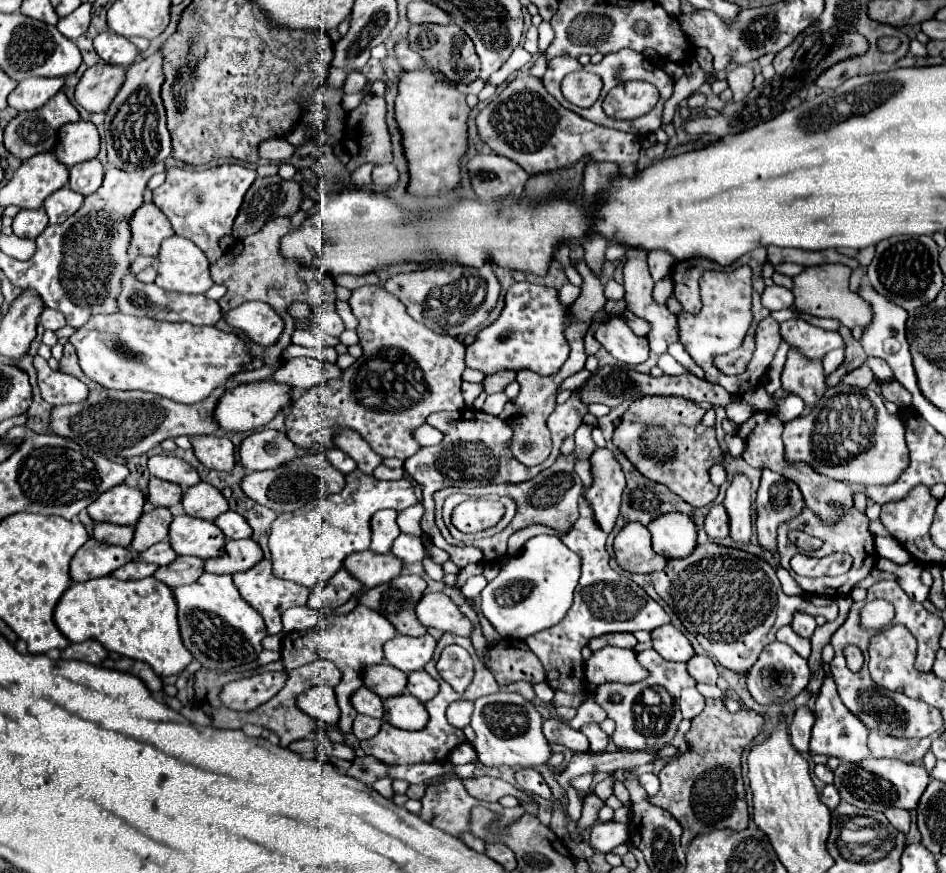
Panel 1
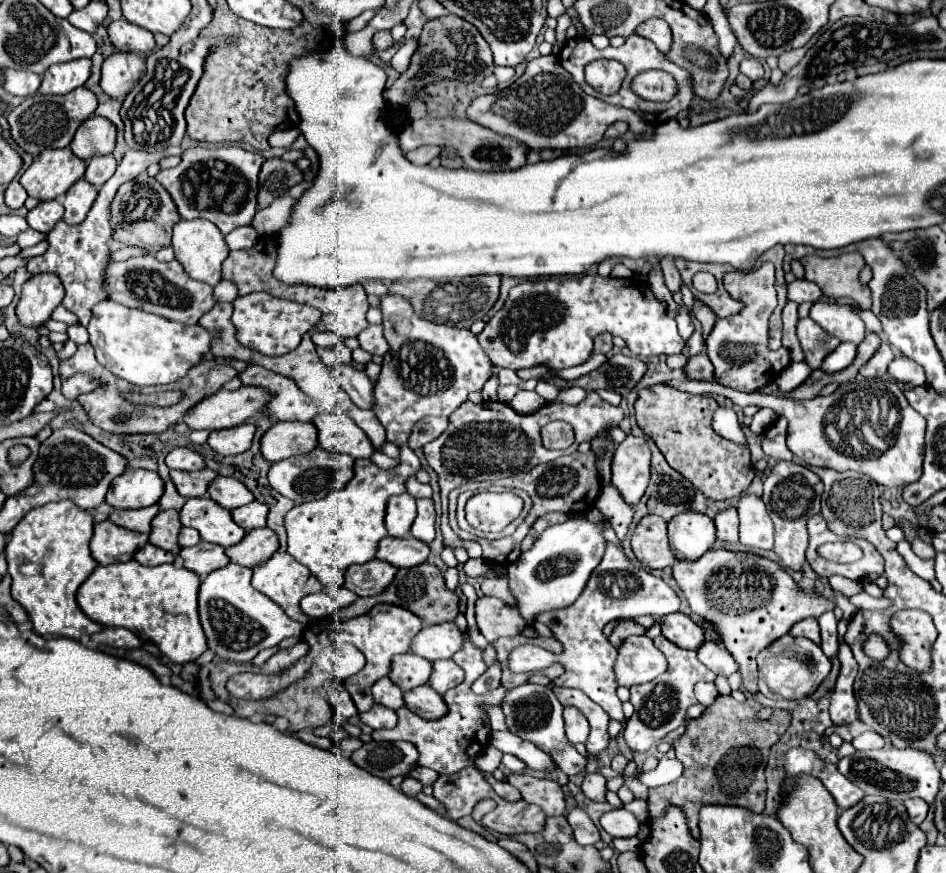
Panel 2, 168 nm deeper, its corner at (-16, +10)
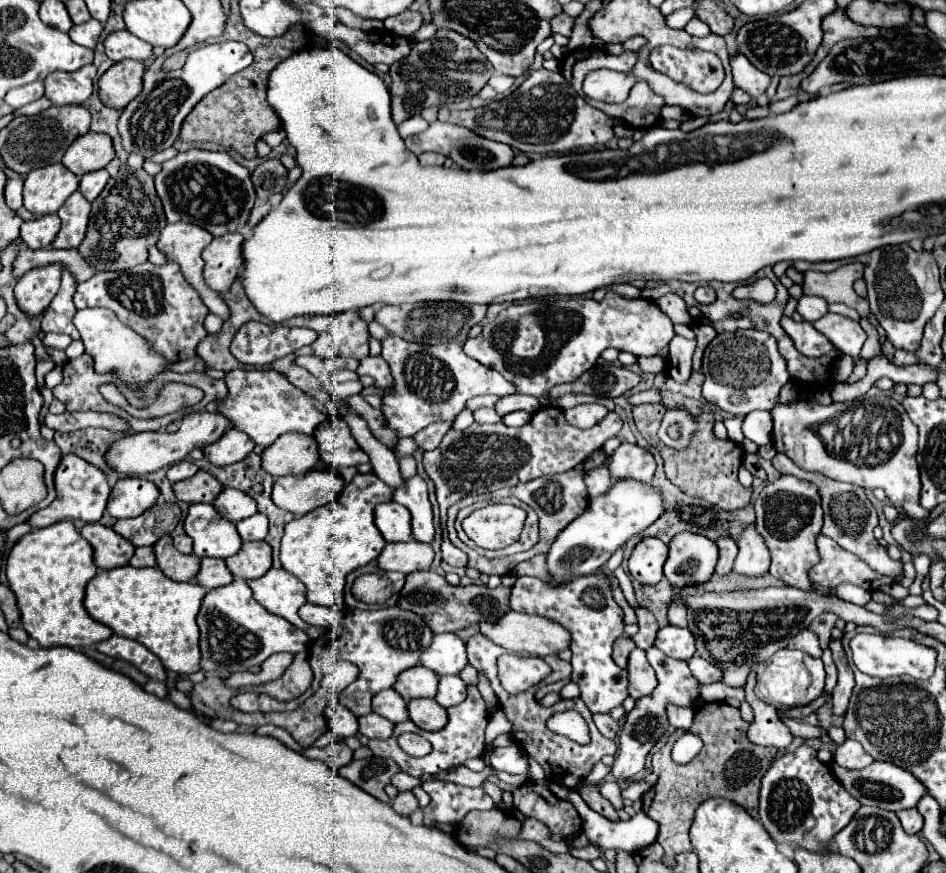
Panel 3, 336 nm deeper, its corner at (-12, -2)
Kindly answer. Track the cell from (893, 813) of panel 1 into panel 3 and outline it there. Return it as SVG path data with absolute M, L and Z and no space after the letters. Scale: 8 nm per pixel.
M904 809L904 811L896 813L896 815L898 815L898 819L900 819L900 823L902 823L902 827L904 827L906 833L910 833L910 835L920 833L924 819L922 819L922 815L918 813L918 809Z

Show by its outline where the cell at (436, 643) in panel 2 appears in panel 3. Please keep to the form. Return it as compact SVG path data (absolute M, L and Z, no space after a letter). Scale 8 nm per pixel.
M456 633L434 635L430 647L420 655L420 665L432 669L436 675L458 675L466 667L466 663L468 663L466 645L464 645L464 641Z

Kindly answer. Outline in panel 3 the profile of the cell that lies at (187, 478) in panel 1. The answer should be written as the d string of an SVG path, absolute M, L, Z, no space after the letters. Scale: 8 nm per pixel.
M178 461L168 469L168 481L176 483L176 481L184 481L188 477L192 477L198 471L198 467L190 461Z

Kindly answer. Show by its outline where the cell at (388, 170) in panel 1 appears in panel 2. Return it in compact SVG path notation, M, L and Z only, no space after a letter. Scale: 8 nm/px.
M422 145L422 147L414 149L414 151L410 151L410 153L408 153L408 159L410 159L412 163L426 165L426 163L430 163L434 157L438 157L440 151L442 151L440 147L434 147L434 145Z

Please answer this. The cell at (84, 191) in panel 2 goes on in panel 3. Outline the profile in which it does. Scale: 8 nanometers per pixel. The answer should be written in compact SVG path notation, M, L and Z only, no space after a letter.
M80 191L72 193L68 201L58 209L58 217L62 219L62 229L52 241L54 249L76 249L86 233L90 215L90 203L82 197Z

